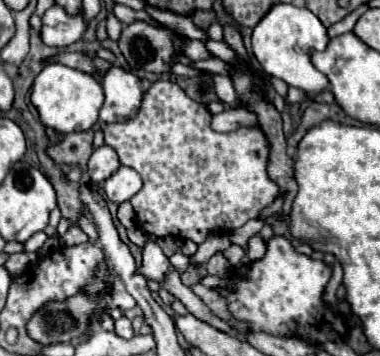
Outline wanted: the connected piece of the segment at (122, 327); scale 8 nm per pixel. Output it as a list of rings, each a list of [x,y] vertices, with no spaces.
[[[121,316],[119,320],[115,320],[115,334],[119,334],[121,338],[133,338],[135,332],[133,332],[133,326],[131,326],[131,320]]]

